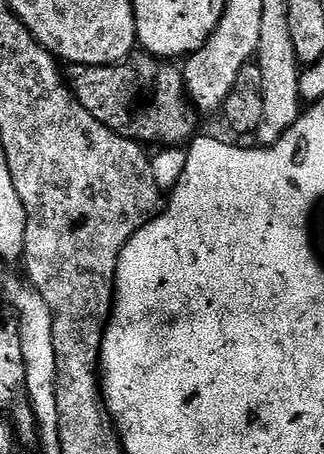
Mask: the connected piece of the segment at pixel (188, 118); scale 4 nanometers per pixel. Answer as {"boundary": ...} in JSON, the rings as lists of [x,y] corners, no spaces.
{"boundary":[[[140,51],[116,65],[72,65],[66,81],[78,103],[115,133],[149,146],[184,147],[197,136],[198,113],[188,100],[183,72],[172,65]]]}

